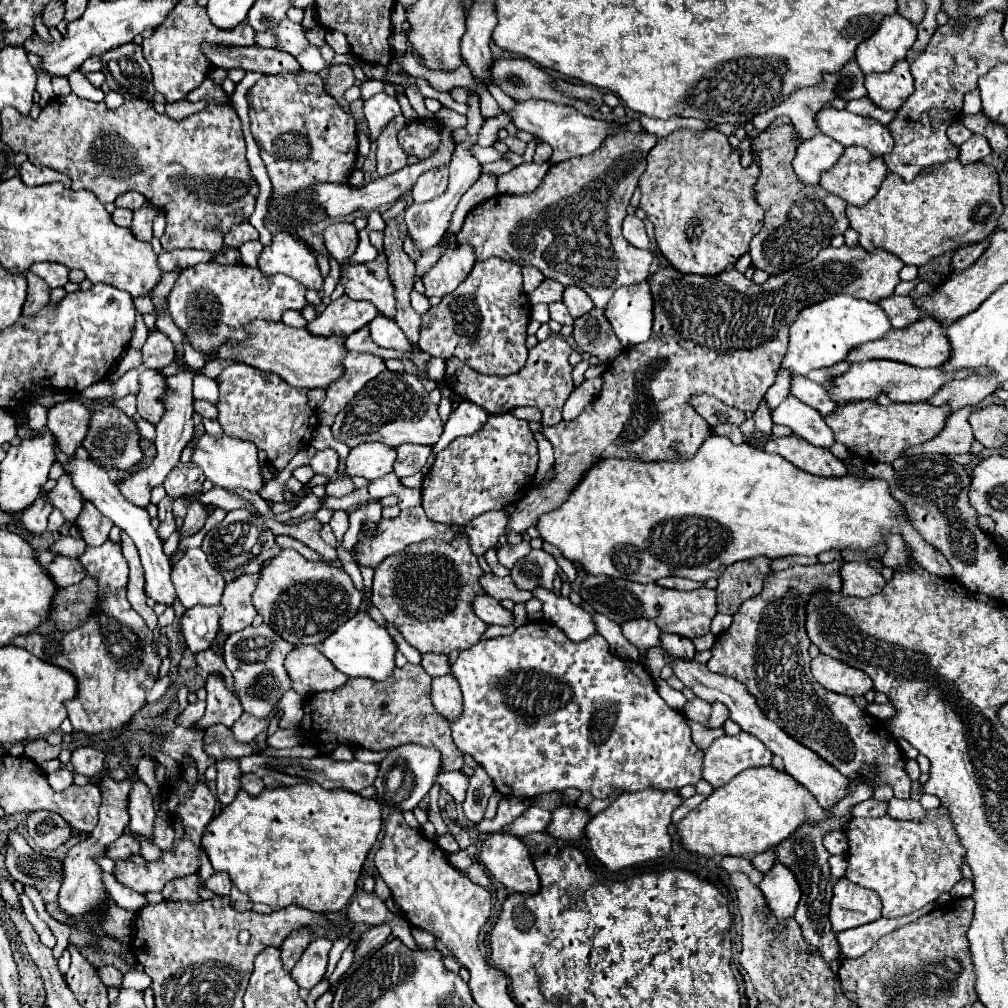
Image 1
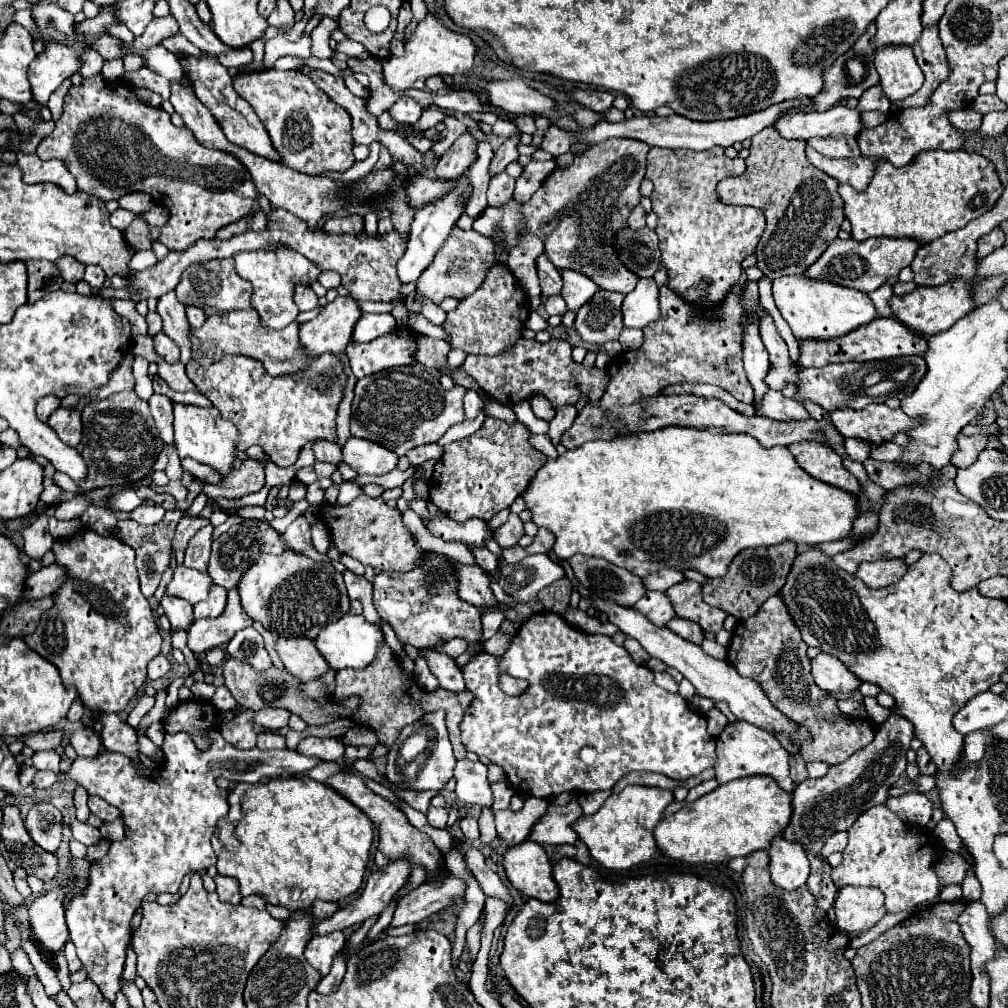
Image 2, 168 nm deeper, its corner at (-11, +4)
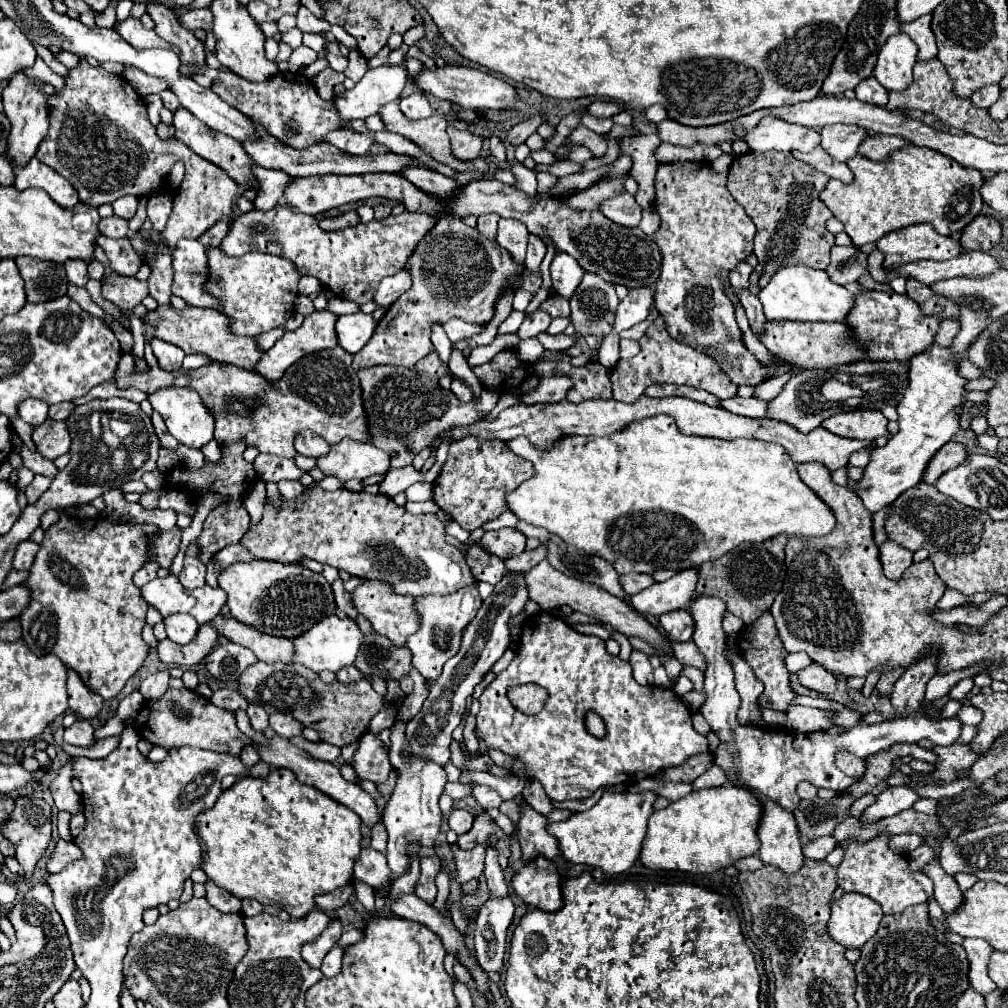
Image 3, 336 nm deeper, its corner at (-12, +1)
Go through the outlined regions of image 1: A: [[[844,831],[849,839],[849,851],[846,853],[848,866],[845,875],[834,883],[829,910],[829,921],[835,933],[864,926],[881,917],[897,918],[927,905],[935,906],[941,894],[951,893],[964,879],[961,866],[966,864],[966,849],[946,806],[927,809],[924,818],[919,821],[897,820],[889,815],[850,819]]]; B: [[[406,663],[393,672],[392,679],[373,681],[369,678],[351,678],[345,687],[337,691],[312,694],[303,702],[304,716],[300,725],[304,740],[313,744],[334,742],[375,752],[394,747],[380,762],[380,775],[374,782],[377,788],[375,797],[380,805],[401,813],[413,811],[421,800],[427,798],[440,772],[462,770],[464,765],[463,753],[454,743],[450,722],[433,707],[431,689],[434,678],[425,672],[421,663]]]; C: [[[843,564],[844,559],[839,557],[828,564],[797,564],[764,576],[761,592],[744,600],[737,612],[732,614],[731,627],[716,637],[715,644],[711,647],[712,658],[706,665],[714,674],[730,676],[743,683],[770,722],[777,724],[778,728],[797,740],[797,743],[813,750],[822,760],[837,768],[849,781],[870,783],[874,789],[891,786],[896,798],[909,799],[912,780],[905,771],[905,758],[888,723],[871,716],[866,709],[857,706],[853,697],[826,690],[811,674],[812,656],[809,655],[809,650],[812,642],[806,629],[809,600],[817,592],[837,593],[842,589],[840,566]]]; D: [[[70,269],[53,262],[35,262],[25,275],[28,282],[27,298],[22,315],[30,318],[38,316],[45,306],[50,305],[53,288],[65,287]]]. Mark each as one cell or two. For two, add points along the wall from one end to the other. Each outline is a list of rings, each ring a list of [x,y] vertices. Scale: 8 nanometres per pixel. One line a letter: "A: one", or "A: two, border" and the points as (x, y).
A: two, border (844, 875), (853, 883), (869, 887), (876, 893), (880, 899), (882, 916)
B: two, border (395, 748), (400, 744), (409, 742), (433, 748), (439, 755), (439, 768), (441, 771)
C: one
D: two, border (28, 271), (38, 275), (52, 288)

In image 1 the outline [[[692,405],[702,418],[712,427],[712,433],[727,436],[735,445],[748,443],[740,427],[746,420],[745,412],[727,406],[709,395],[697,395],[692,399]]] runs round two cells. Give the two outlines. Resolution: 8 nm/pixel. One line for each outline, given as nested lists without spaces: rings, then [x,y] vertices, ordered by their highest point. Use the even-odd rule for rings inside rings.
[[[697,395],[692,399],[692,405],[711,427],[722,424],[741,427],[741,424],[746,420],[745,412],[723,404],[721,400],[714,398],[714,396]]]
[[[722,424],[717,427],[712,427],[712,433],[727,436],[727,438],[729,438],[729,440],[731,440],[735,445],[748,443],[748,439],[744,434],[742,434],[740,427],[732,424]]]

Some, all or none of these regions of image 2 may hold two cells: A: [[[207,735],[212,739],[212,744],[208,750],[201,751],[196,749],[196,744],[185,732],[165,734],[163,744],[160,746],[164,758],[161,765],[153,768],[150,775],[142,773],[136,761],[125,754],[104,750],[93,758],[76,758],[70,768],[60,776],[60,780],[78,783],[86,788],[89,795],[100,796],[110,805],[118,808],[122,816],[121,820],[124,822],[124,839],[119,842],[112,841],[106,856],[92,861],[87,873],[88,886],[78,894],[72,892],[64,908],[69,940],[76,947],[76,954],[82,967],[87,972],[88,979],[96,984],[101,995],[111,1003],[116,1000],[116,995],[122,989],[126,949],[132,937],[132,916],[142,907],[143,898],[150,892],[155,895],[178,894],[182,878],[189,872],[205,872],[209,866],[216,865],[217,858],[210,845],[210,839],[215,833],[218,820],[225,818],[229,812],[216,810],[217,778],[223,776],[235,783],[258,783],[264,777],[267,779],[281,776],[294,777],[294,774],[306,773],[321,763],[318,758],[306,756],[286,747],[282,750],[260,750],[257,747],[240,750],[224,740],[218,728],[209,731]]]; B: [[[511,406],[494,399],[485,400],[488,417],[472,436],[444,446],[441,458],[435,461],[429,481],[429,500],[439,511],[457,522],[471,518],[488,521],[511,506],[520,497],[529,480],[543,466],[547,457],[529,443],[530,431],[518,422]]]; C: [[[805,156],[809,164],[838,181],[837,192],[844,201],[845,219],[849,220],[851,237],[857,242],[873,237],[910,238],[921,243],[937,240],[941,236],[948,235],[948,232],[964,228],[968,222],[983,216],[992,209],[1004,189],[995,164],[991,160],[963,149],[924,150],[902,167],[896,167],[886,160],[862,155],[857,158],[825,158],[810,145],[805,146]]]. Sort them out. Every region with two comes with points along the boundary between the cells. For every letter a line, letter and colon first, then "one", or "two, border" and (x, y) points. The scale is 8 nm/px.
A: one
B: two, border (488, 416), (496, 417), (509, 426), (517, 421)
C: two, border (877, 160), (874, 164), (873, 172), (863, 189), (856, 189), (848, 183), (839, 183)

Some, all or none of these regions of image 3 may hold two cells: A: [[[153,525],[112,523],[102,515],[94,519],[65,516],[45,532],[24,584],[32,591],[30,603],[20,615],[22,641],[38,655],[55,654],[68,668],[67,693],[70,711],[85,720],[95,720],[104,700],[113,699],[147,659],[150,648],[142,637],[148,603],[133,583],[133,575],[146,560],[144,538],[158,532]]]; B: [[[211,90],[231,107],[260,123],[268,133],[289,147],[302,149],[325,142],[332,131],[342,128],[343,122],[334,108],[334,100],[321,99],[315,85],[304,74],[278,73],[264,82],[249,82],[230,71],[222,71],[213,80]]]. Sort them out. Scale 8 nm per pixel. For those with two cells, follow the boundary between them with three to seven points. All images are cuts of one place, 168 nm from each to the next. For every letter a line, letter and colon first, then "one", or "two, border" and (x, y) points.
A: two, border (68, 670), (73, 670), (90, 690), (104, 699)
B: one

